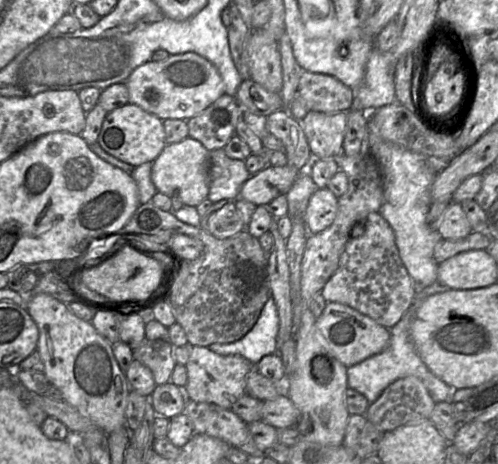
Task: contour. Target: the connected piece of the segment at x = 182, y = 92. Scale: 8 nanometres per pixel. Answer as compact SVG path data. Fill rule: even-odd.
M193 52L170 54L163 61L148 61L136 68L125 84L129 91L129 102L162 121L188 121L225 93L224 83L217 68L209 60Z

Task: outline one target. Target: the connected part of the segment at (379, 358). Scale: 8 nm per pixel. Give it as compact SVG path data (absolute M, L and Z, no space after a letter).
M436 281L435 283L433 283L432 285L430 285L428 287L425 287L424 289L417 289L417 293L416 293L414 302L413 302L412 306L410 307L410 309L408 309L406 311L406 313L403 315L403 317L400 319L400 321L398 323L396 323L390 329L390 342L389 342L388 346L386 347L386 349L383 350L382 352L374 355L374 356L371 356L371 357L365 359L364 361L358 363L358 364L347 367L348 387L350 387L350 388L358 391L362 395L364 395L367 398L367 400L369 401L369 403L372 404L373 402L375 402L380 397L380 395L383 393L383 391L390 384L395 382L396 380L398 380L400 378L405 378L405 377L408 377L408 376L415 376L423 382L423 384L425 385L425 387L429 391L429 393L430 393L430 395L431 395L431 397L432 397L432 399L434 400L435 403L451 402L453 400L454 389L452 387L450 387L449 385L447 385L440 378L435 376L428 369L428 367L425 365L425 363L422 361L422 359L418 355L418 353L415 349L415 346L412 342L411 335L410 335L411 322L412 322L412 320L414 318L414 314L415 314L415 308L413 308L413 305L419 303L421 300L423 300L423 299L425 299L425 298L427 298L431 295L447 291L448 289L450 289L448 286L445 286L445 285L439 283L438 281Z

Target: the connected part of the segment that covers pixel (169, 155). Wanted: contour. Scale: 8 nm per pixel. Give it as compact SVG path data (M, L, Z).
M187 137L178 143L167 144L153 161L151 179L157 192L178 197L184 205L197 207L208 198L210 189L208 151L201 142Z

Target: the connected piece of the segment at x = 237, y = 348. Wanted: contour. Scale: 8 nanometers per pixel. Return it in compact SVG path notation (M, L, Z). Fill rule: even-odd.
M272 296L266 301L254 327L240 340L211 344L208 349L220 355L239 355L256 365L264 356L277 353L279 317Z

